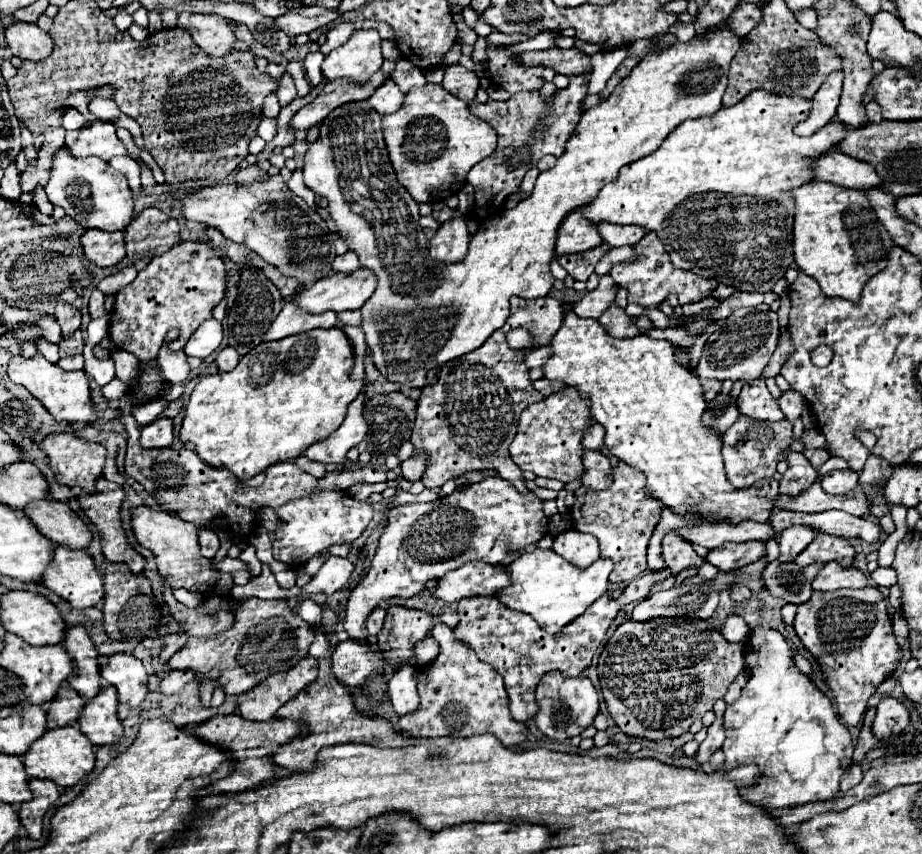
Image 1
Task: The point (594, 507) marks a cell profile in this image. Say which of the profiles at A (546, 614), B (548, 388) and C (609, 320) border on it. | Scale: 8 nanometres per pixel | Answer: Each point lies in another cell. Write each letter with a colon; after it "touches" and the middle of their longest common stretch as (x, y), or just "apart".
A: touches (612, 563)
B: apart
C: apart

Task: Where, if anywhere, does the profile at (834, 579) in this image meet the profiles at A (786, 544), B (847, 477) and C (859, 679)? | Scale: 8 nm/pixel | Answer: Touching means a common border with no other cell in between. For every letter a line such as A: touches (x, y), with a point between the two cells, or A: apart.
A: apart
B: apart
C: touches (840, 588)

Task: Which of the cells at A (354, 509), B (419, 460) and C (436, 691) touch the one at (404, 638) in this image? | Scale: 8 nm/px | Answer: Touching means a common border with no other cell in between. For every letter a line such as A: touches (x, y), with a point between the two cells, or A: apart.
A: apart
B: apart
C: touches (432, 627)

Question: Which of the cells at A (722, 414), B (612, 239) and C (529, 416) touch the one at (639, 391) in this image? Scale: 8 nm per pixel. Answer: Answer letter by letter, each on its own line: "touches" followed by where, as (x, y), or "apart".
A: touches (708, 425)
B: apart
C: touches (583, 396)

